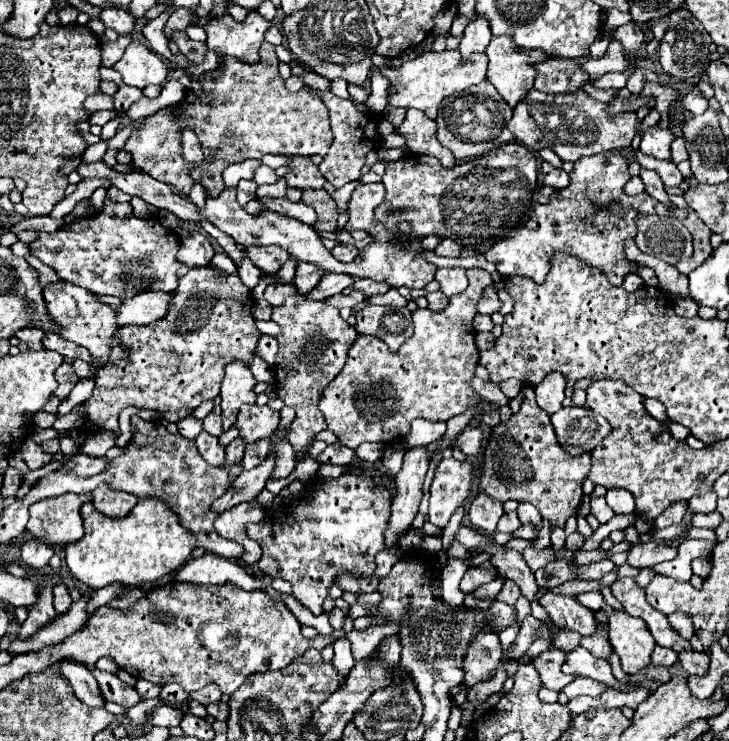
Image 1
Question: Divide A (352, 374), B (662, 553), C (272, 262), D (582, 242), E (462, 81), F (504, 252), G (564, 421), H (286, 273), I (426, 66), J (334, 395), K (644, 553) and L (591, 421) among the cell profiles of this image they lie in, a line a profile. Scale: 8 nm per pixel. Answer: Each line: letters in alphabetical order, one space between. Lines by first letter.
A J
B K
C
D F
E I
G L
H

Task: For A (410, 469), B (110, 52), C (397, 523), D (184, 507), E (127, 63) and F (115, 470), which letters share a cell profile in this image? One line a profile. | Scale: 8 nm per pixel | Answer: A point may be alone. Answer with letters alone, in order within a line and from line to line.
A C
B
D F
E

